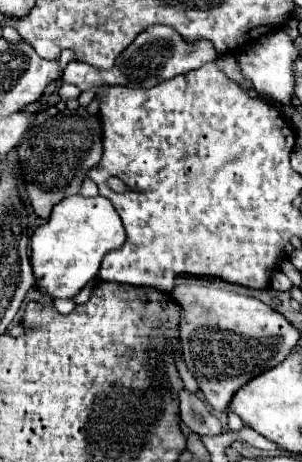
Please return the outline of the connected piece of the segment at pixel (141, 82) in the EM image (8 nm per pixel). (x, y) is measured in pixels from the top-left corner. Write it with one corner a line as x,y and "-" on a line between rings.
151,25
149,29
141,31
137,39
117,57
117,63
113,69
103,71
95,69
87,63
71,61
65,71
63,71
63,81
77,85
81,91
93,89
93,87
103,87
103,85
123,85
123,87
133,87
133,89
151,89
157,83
165,79
173,79
177,75
185,75
189,71
199,69
201,65
215,61
217,51
213,43
207,39
197,39
197,41
185,41
173,27
169,25

